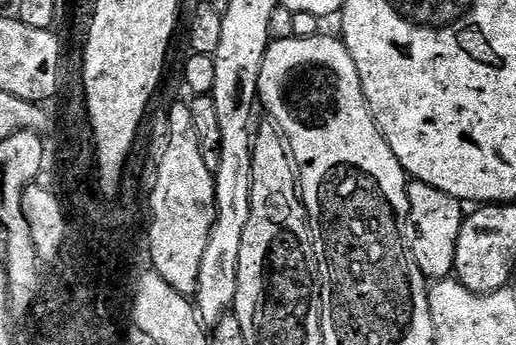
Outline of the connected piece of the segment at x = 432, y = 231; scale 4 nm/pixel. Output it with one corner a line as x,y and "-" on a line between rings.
411,181
407,185
407,210
409,220
411,219
412,225
415,226
413,258
421,269
423,278
428,281
448,278
455,270
458,235
465,218
464,204
449,197
449,193
441,193
441,189
433,189
433,185

